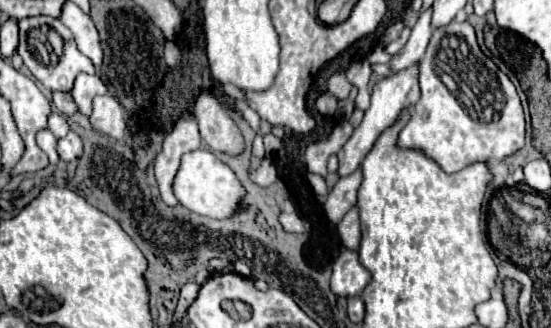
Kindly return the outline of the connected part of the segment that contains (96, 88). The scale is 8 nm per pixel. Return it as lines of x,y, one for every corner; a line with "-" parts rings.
78,74
74,90
72,90
72,98
80,106
80,112
90,116
92,114
94,96
106,94
106,92
108,92
106,84
102,82
102,78
98,74

